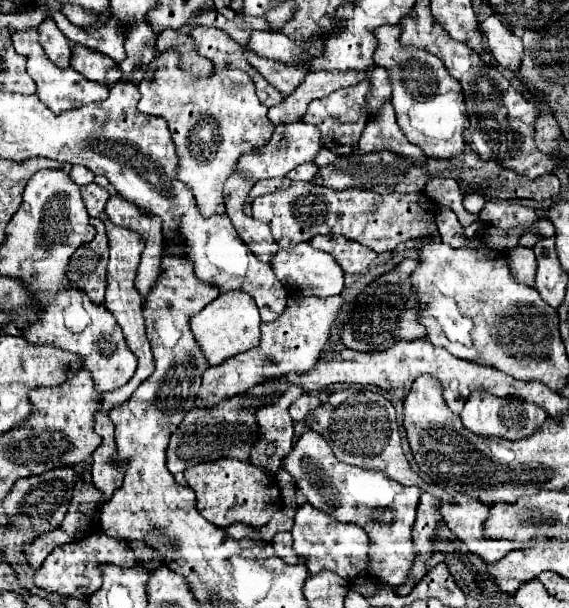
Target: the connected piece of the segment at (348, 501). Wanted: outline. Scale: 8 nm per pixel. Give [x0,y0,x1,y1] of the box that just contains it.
[284,430,420,586]

